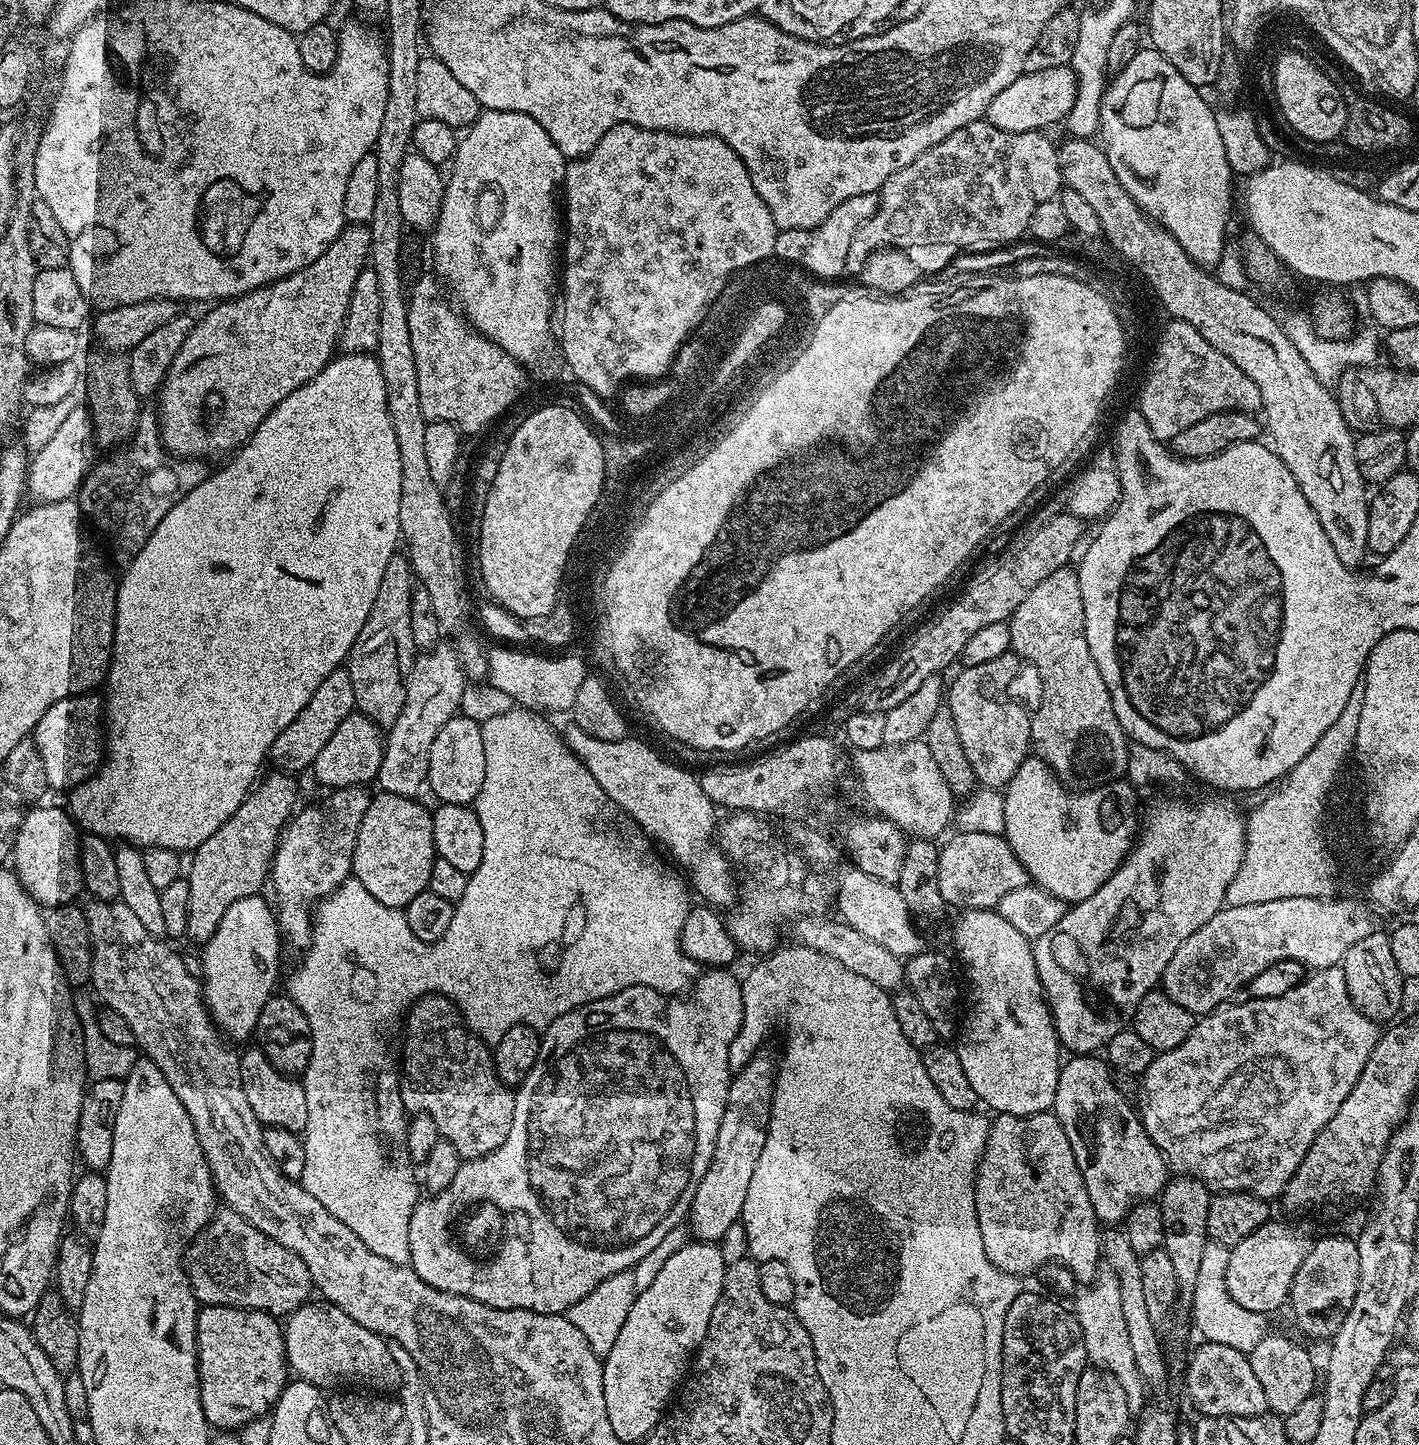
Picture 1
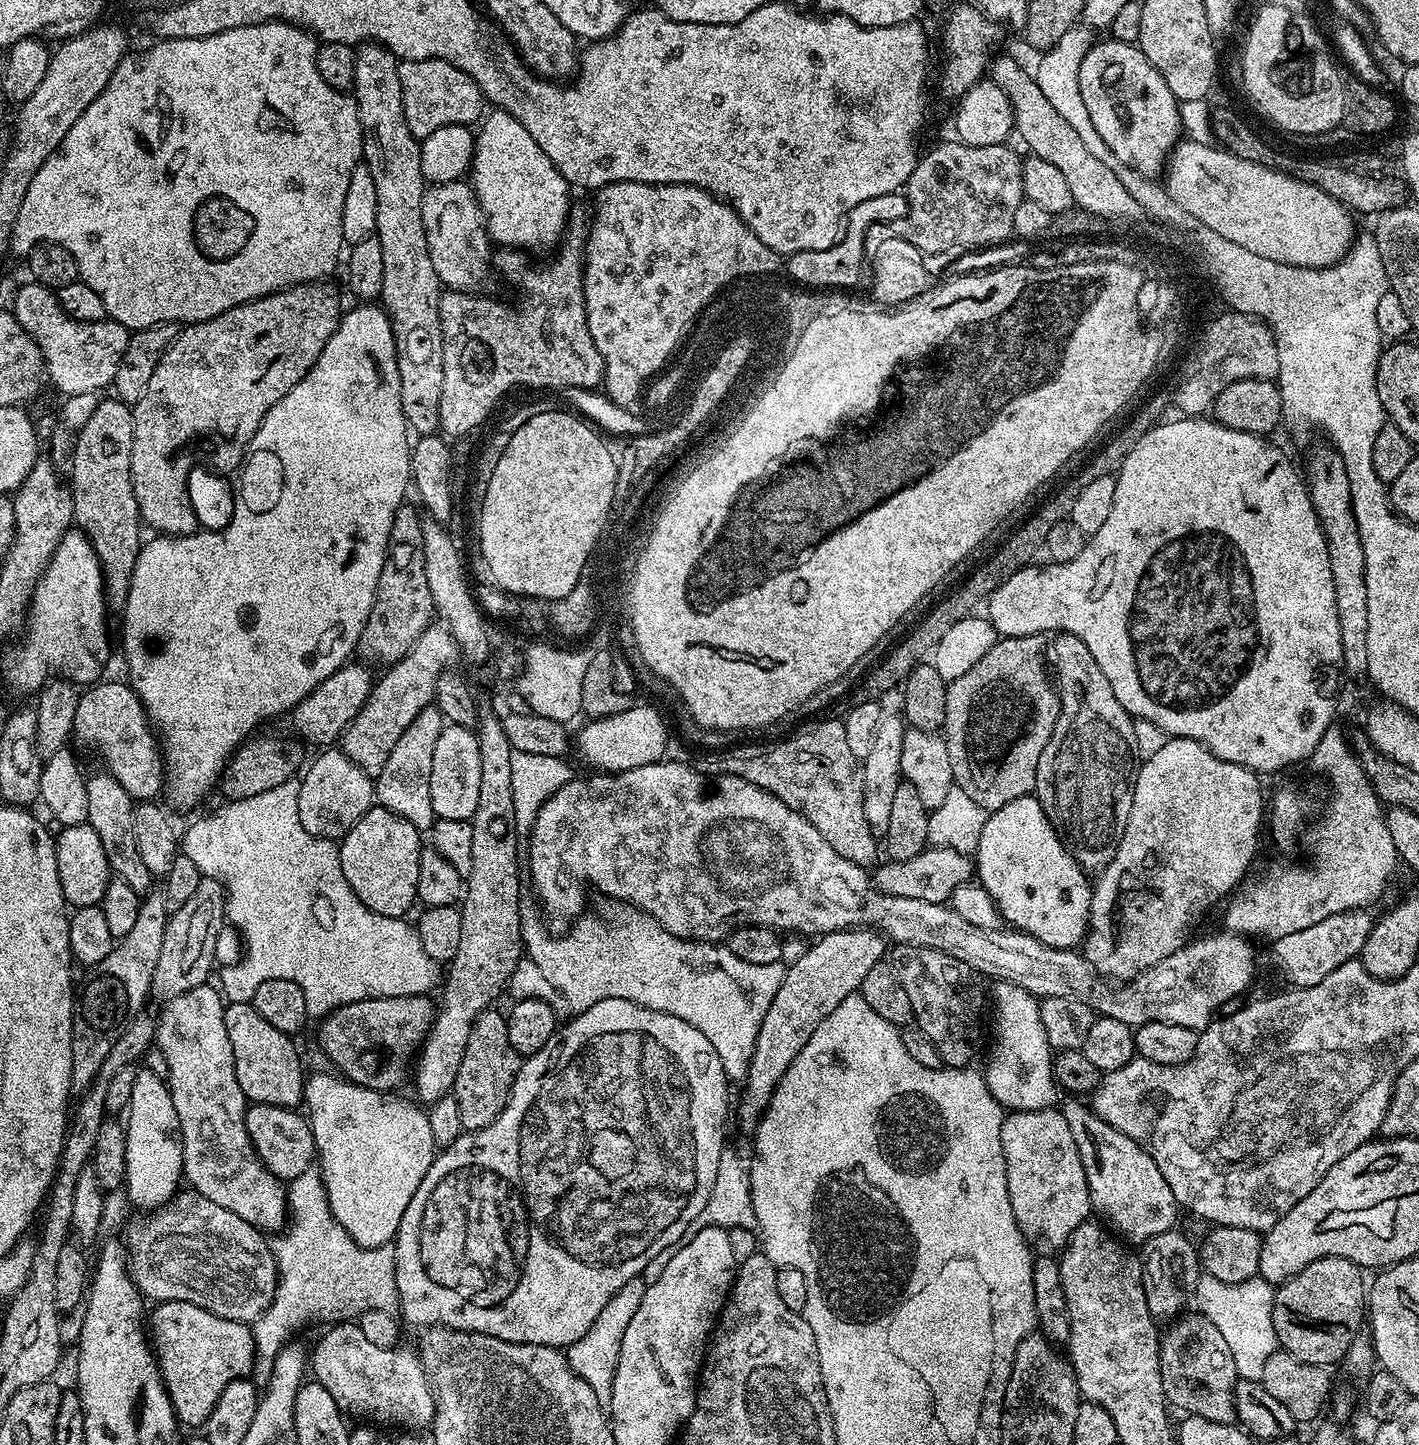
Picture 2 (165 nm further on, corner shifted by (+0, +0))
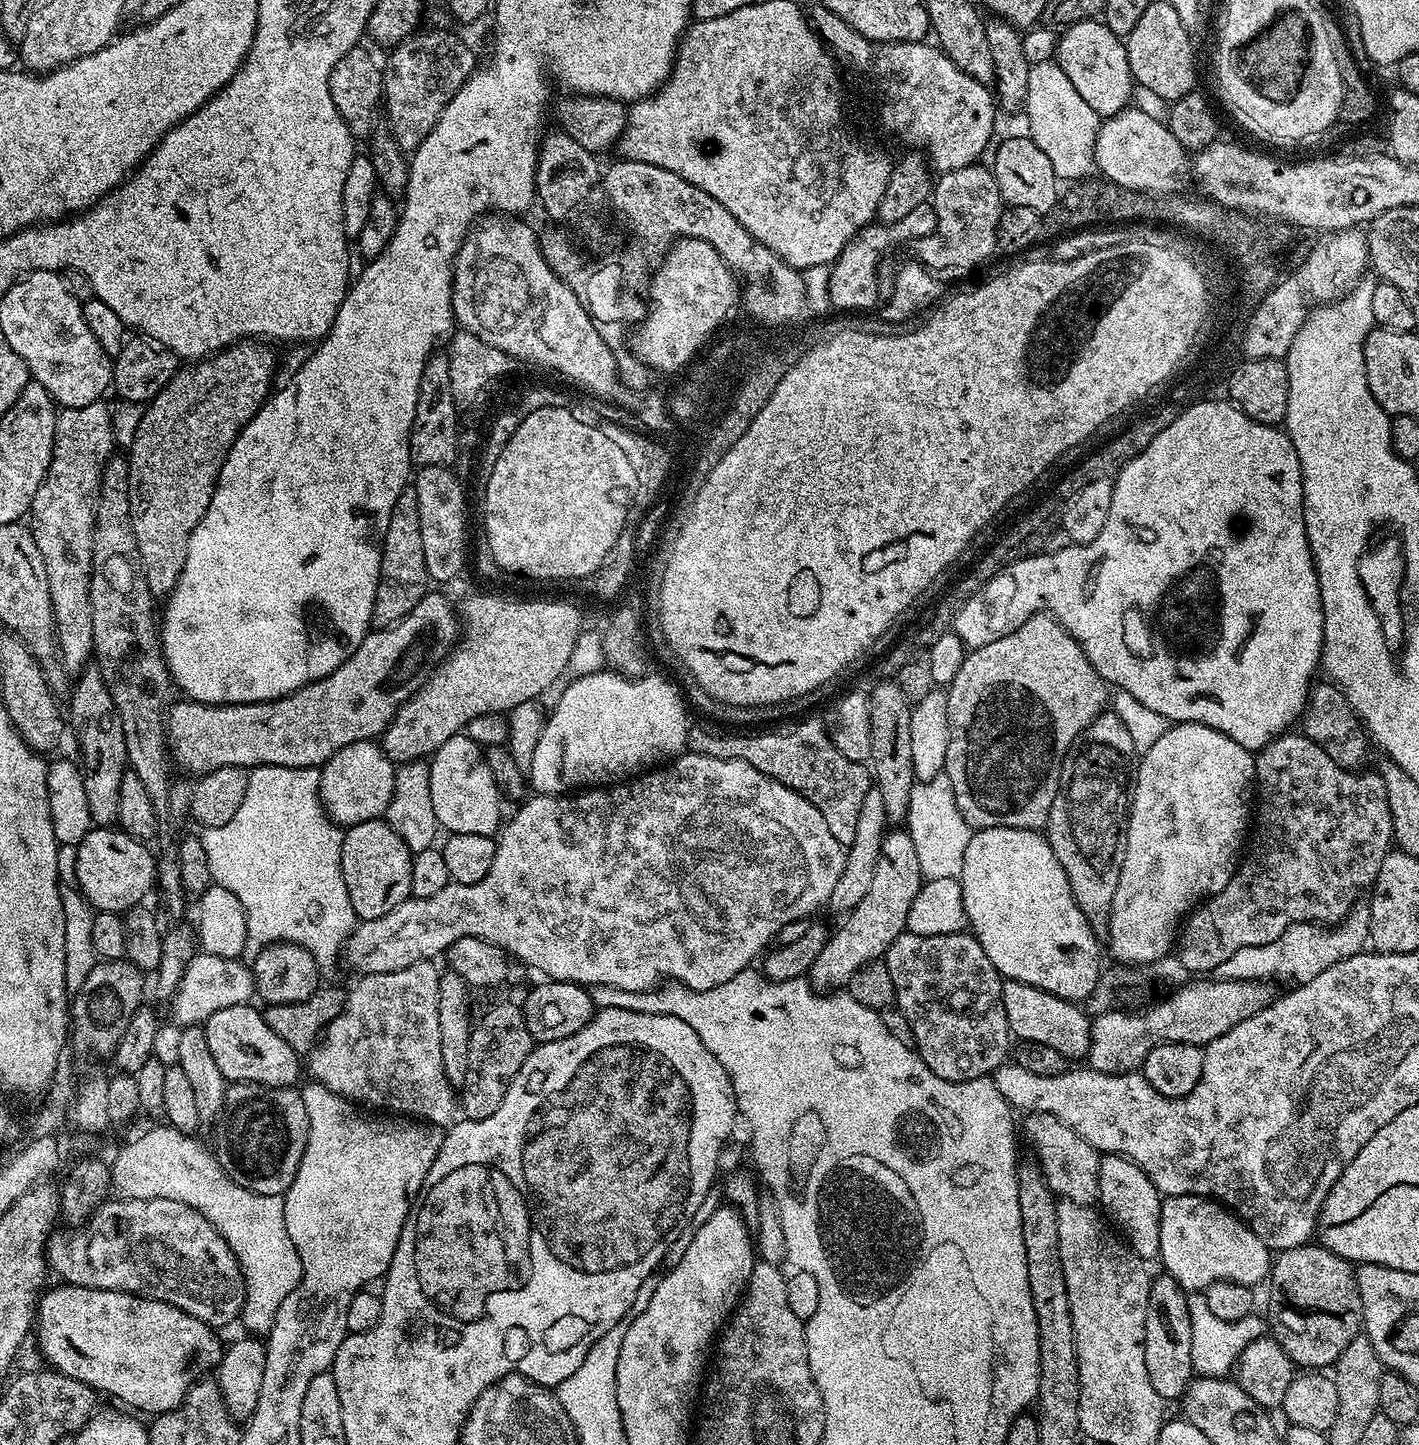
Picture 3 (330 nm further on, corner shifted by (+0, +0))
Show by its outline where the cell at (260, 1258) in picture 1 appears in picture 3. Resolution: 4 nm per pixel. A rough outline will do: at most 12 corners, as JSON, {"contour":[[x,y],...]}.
{"contour":[[109,1198],[48,1237],[78,1288],[161,1300],[211,1328],[244,1275],[205,1216]]}

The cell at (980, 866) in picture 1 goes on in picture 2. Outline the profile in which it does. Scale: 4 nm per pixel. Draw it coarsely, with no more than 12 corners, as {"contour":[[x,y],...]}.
{"contour":[[930,846],[881,863],[873,887],[947,903],[974,876],[967,852]]}

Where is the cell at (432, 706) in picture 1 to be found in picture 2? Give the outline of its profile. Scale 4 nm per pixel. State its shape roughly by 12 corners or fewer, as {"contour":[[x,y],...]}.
{"contour":[[426,707],[398,738],[377,805],[421,830],[437,820],[430,802],[434,745],[446,726]]}

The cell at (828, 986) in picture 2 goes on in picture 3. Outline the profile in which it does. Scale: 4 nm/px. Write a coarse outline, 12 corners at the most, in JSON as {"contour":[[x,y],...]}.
{"contour":[[889,830],[866,898],[814,958],[843,989],[906,930],[922,883],[907,830]]}

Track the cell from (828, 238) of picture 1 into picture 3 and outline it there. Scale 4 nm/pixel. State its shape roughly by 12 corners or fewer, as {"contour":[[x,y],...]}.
{"contour":[[930,202],[893,224],[873,222],[830,266],[832,308],[875,309],[891,244],[935,232]]}

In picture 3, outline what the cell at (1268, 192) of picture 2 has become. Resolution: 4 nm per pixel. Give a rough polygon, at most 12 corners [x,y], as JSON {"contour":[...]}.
{"contour":[[1134,106],[1096,132],[1099,175],[1172,194],[1190,156]]}

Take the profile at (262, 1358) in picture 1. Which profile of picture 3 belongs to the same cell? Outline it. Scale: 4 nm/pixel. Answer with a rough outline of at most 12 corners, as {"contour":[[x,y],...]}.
{"contour":[[65,1283],[34,1336],[55,1371],[174,1410],[220,1363],[166,1302]]}

